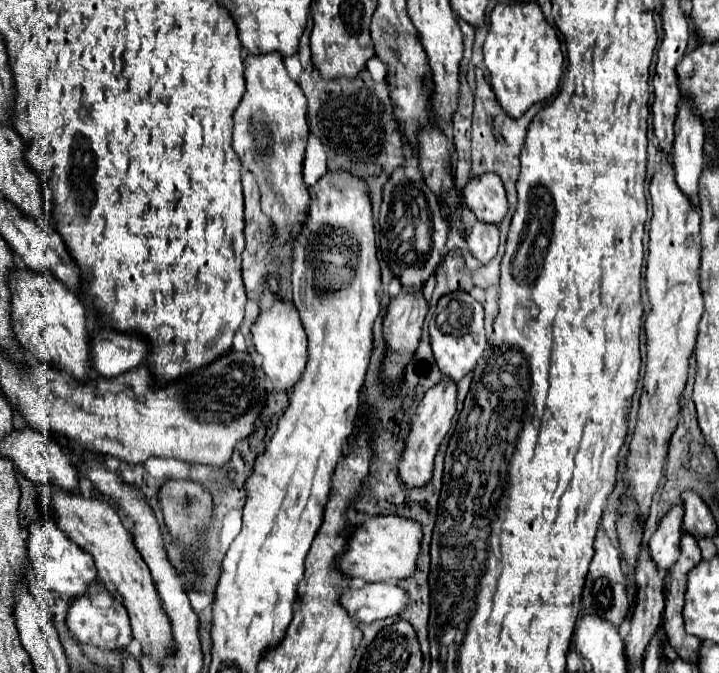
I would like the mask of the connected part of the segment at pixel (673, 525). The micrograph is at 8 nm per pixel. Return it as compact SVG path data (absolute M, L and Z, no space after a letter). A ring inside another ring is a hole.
M682 505L672 507L648 541L648 551L660 571L666 571L680 555L682 513Z

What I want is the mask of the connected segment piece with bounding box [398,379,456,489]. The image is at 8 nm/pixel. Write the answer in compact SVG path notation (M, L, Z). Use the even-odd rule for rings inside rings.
M442 379L436 387L426 391L426 395L420 401L414 417L410 419L410 433L406 437L402 459L398 463L398 477L402 479L402 483L408 489L422 487L432 479L434 457L438 453L438 447L440 447L442 439L446 437L446 433L452 425L454 413L456 413L456 383L452 383L450 379Z

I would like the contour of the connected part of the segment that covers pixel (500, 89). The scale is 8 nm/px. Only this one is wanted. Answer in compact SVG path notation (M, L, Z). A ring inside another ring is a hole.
M536 1L508 5L498 3L490 11L490 27L484 41L484 63L490 71L490 81L498 103L516 119L534 103L552 97L558 91L564 57L558 35L544 19Z

